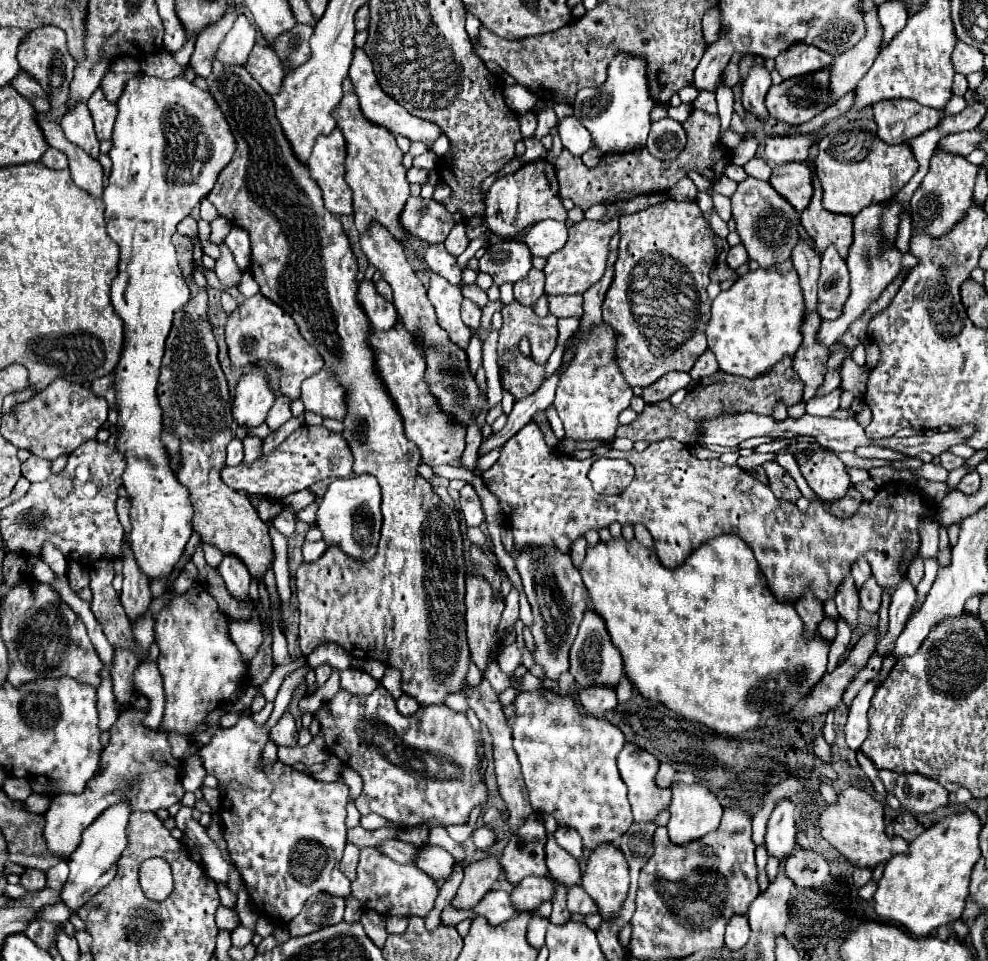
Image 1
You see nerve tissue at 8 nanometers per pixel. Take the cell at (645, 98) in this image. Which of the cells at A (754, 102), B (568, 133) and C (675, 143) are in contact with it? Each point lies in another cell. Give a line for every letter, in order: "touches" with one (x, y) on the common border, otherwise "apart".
A: apart
B: touches (585, 128)
C: touches (648, 134)

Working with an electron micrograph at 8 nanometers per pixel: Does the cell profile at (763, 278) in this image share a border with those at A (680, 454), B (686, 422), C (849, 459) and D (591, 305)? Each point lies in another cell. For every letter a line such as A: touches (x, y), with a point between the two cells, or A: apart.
A: apart
B: touches (743, 376)
C: apart
D: apart

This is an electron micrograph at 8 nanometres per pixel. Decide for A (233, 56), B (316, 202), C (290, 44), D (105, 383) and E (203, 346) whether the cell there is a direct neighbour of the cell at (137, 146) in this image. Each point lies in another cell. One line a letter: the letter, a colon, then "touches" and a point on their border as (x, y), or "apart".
A: apart
B: touches (231, 132)
C: apart
D: touches (115, 389)
E: touches (171, 325)

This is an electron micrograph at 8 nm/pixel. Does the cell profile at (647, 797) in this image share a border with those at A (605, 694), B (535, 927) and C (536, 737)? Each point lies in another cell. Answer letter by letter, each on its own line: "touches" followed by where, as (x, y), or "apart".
A: apart
B: apart
C: touches (624, 782)

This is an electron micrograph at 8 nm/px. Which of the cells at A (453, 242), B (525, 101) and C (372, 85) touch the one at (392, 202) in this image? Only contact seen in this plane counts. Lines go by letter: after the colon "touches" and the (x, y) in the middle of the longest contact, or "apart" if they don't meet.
A: apart
B: apart
C: touches (363, 114)

